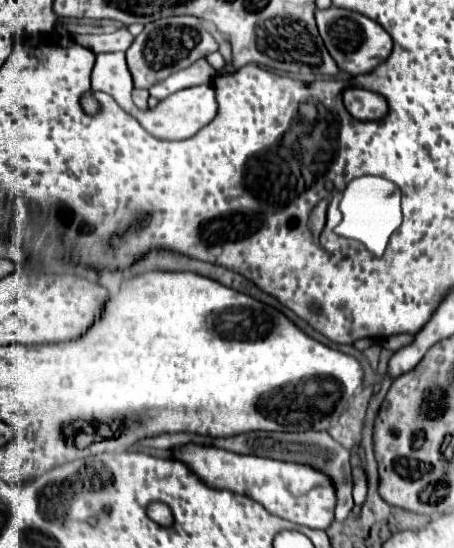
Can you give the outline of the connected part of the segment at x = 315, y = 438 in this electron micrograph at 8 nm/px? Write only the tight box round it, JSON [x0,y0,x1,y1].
[137,431,353,521]

